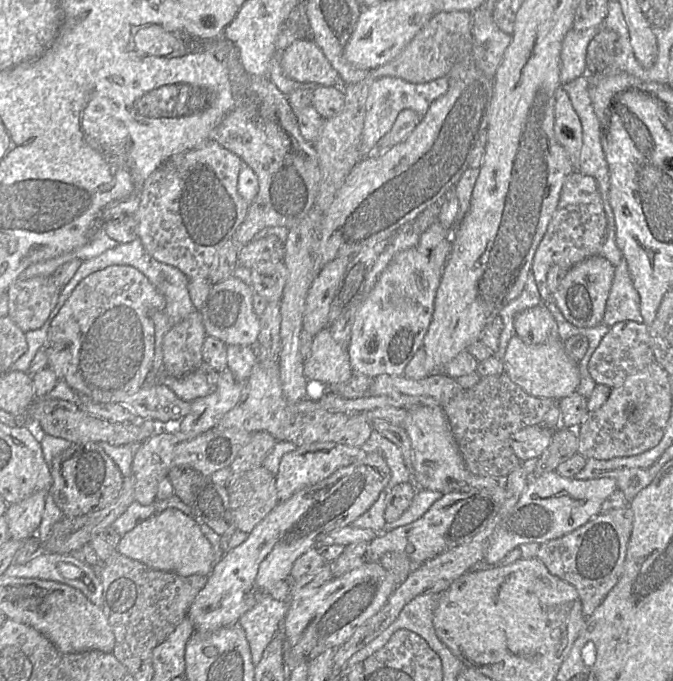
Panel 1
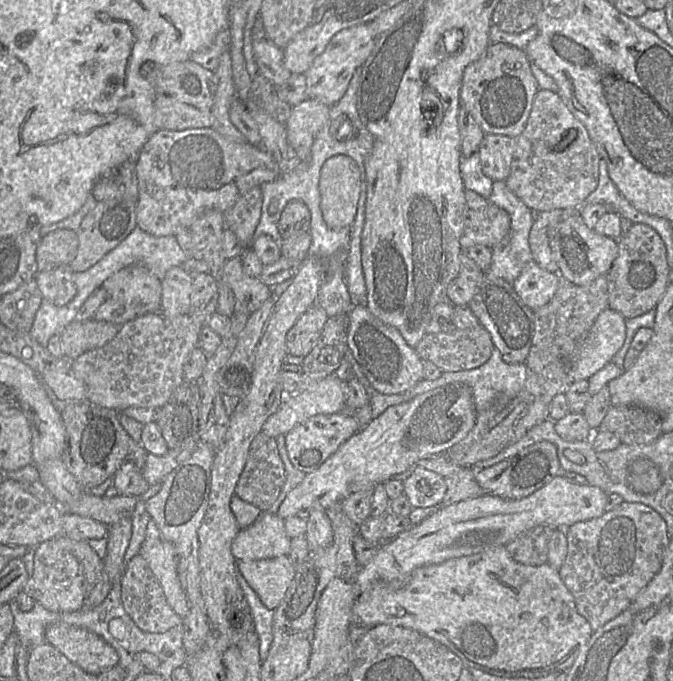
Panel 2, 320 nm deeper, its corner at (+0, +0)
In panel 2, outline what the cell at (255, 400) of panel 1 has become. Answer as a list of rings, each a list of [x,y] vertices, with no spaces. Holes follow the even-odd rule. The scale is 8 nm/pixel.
[[[224,255],[224,259],[224,272],[236,297],[234,311],[253,314],[272,297],[272,288],[264,284],[261,278],[248,276],[240,256],[227,258]]]

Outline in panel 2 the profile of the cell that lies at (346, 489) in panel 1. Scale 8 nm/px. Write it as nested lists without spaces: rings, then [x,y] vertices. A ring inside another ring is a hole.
[[[450,383],[421,393],[410,401],[390,406],[345,441],[317,470],[305,474],[303,480],[287,493],[276,514],[286,519],[297,514],[308,514],[312,508],[326,510],[351,493],[374,489],[377,484],[385,483],[391,478],[403,481],[419,460],[446,453],[468,434],[475,423],[476,407],[473,396],[470,388],[463,383]]]

